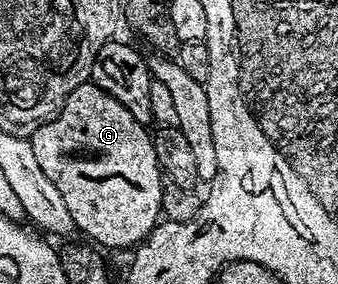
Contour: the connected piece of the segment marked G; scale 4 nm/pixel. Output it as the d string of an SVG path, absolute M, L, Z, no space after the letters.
M88 81L69 93L54 117L30 132L31 148L45 177L65 197L76 228L96 239L100 248L134 248L160 222L165 176L147 130L121 101Z

